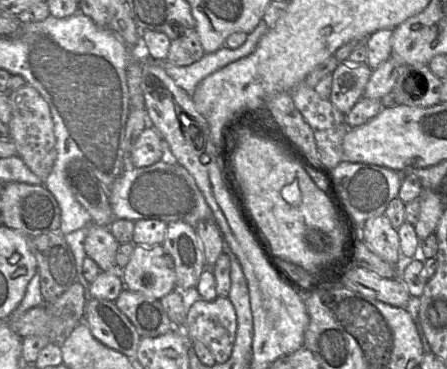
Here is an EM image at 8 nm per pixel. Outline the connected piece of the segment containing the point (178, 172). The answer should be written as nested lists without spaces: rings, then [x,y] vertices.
[[[167,146],[166,157],[160,161],[122,172],[109,188],[108,196],[113,215],[119,219],[155,219],[166,224],[182,221],[194,228],[201,220],[214,220],[194,178],[171,156]]]

